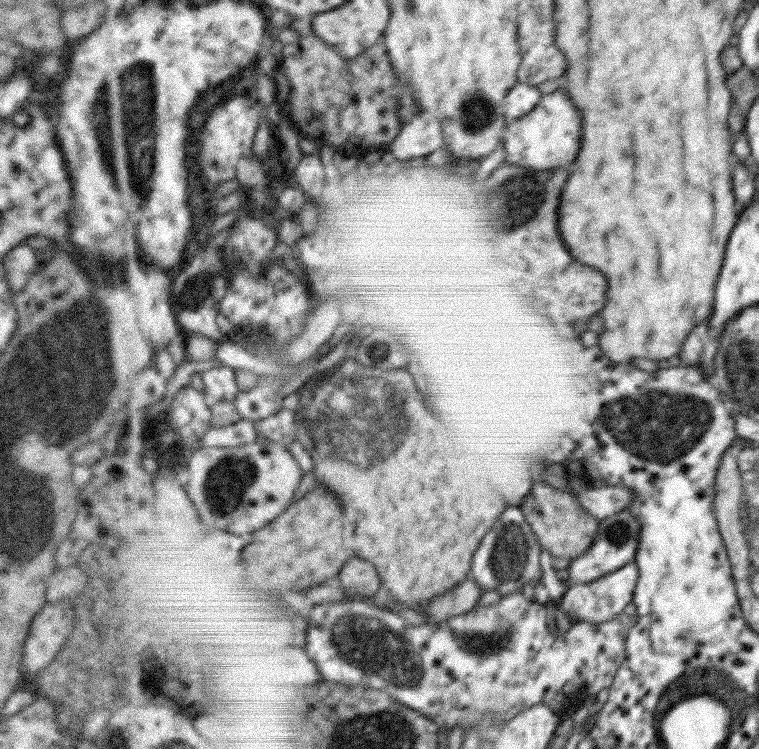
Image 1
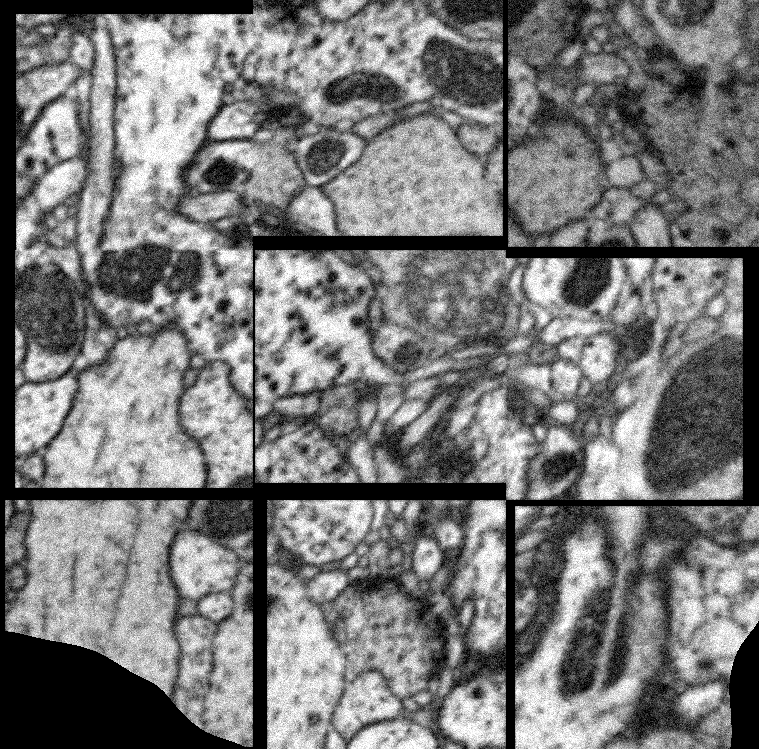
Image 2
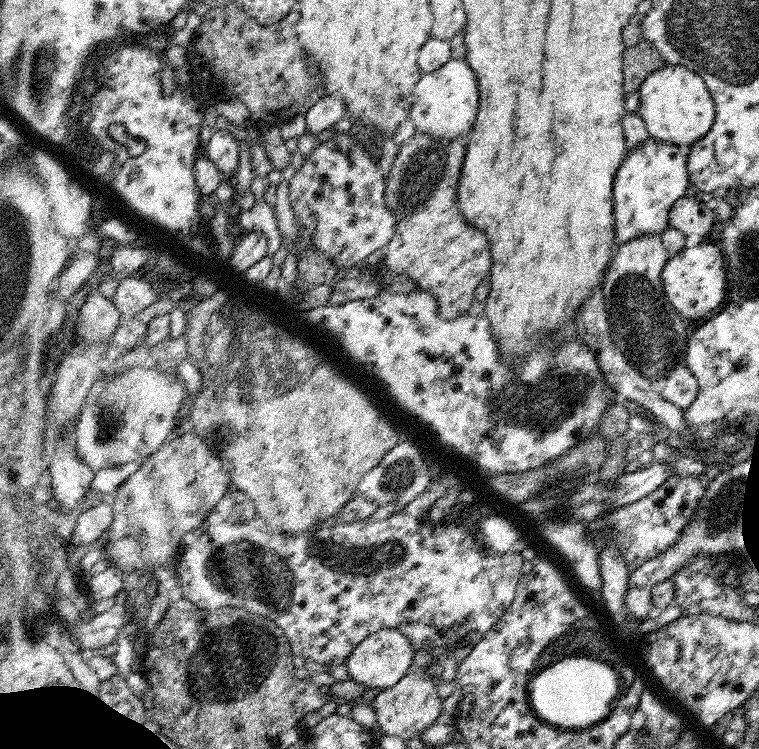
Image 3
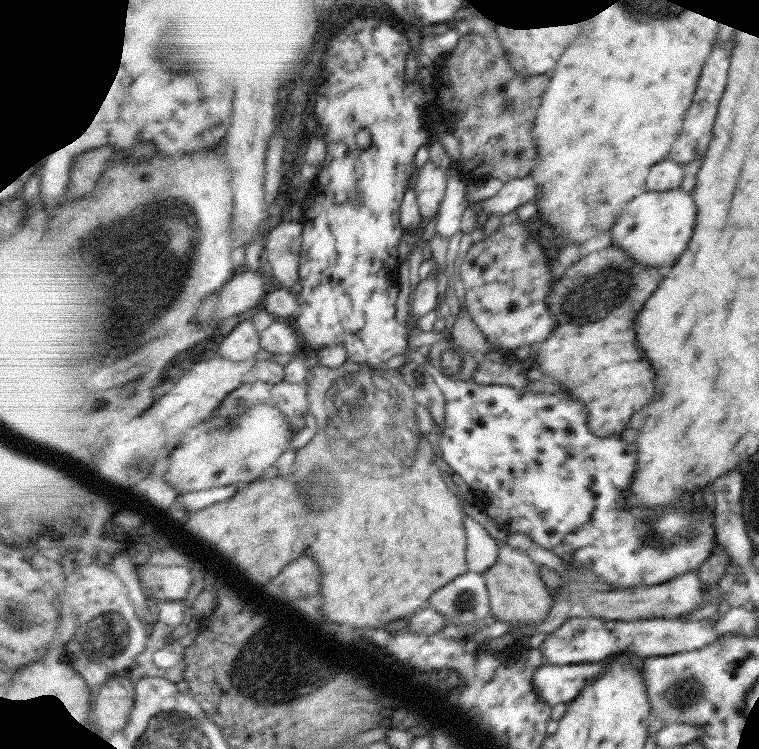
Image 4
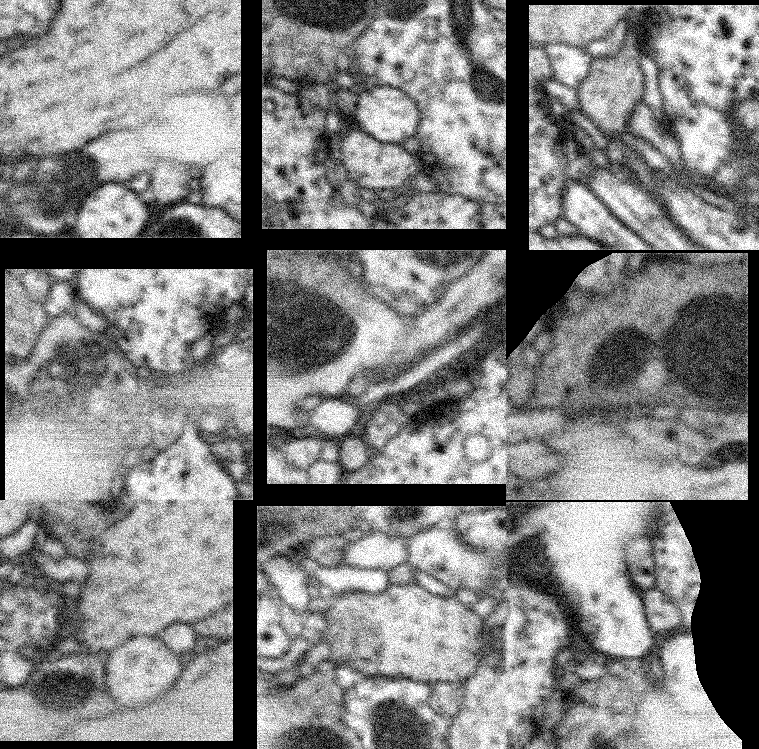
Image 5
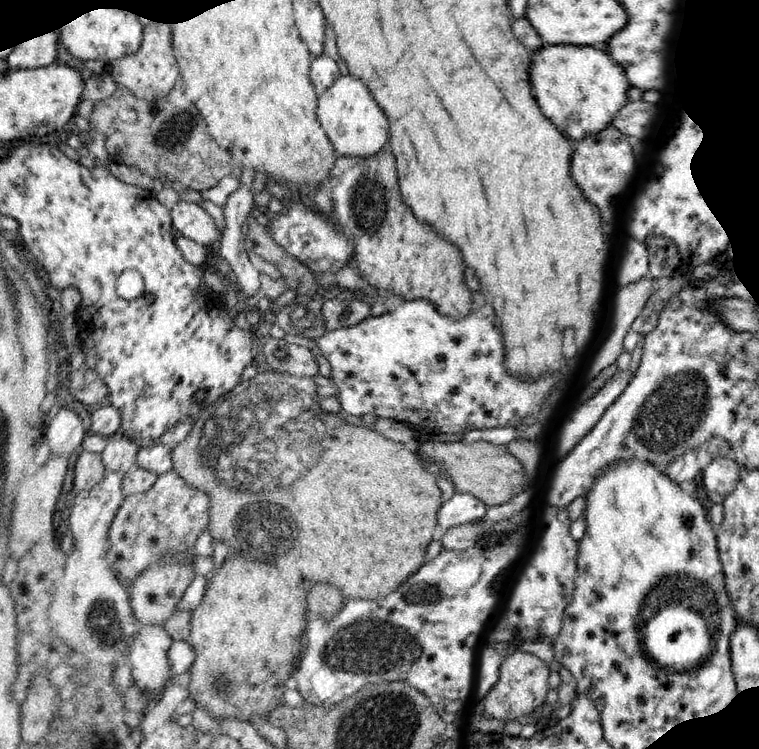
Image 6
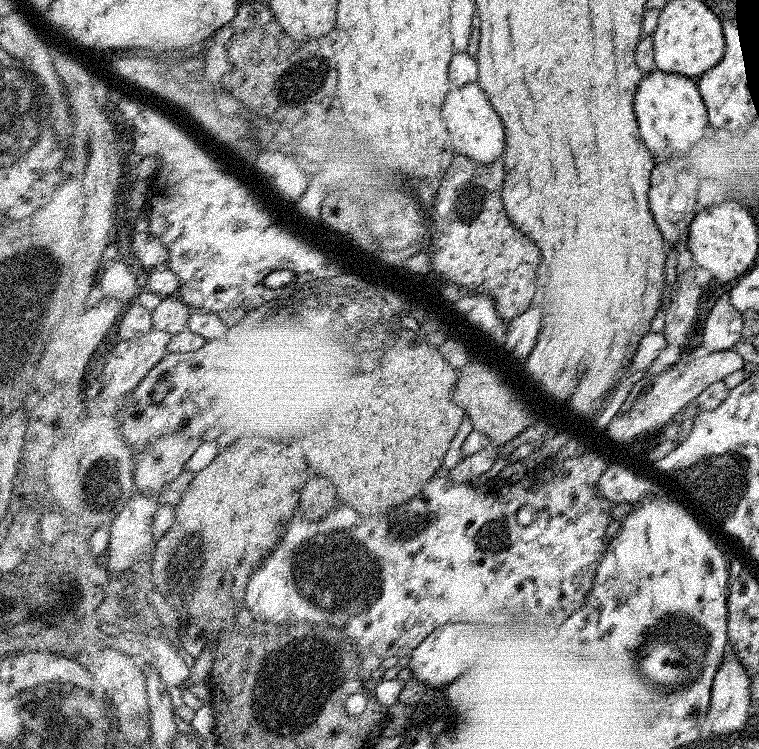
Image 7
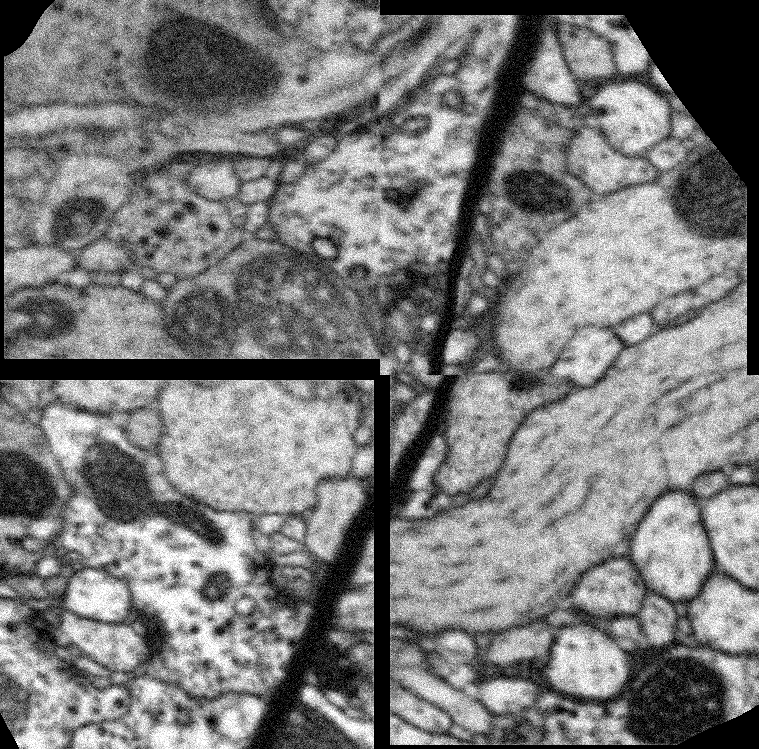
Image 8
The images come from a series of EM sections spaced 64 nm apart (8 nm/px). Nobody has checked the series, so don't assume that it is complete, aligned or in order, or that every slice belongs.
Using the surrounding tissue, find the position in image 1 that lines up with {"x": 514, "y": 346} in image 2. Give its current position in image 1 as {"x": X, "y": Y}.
{"x": 281, "y": 406}

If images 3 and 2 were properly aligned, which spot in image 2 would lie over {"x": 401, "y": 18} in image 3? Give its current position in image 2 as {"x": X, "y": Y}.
{"x": 244, "y": 645}

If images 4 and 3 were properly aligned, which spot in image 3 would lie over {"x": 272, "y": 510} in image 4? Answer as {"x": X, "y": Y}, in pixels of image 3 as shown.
{"x": 182, "y": 471}

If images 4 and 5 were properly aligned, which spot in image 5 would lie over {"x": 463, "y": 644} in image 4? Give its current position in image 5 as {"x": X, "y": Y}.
{"x": 535, "y": 93}

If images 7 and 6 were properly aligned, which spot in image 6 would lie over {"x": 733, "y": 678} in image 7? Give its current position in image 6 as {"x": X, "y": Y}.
{"x": 746, "y": 631}

